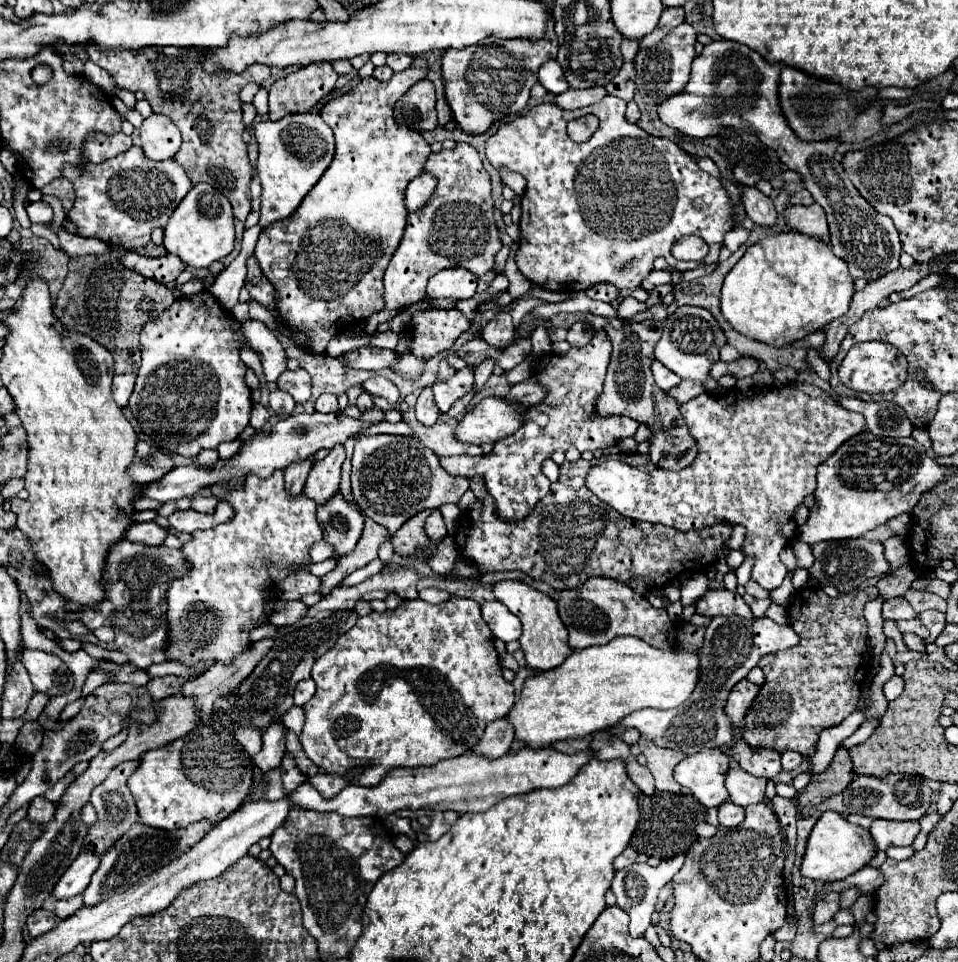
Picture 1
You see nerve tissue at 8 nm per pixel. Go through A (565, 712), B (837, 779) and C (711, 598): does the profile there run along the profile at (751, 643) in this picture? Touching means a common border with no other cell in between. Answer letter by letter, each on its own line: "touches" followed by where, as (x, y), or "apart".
A: touches (666, 709)
B: apart
C: touches (733, 614)

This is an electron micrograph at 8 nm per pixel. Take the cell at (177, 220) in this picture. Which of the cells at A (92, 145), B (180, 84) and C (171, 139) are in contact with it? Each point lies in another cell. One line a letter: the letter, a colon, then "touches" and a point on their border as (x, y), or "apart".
A: apart
B: touches (221, 193)
C: apart

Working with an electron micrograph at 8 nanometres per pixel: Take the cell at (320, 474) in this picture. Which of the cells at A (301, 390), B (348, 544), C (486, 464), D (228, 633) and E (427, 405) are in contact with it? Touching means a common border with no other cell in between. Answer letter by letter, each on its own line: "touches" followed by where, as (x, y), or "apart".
A: apart
B: touches (328, 501)
C: apart
D: touches (309, 498)
E: apart

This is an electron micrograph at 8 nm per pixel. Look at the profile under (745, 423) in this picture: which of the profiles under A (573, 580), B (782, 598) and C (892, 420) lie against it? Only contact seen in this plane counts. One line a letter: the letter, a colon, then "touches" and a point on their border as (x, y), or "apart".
A: touches (643, 520)
B: touches (781, 582)
C: touches (852, 411)

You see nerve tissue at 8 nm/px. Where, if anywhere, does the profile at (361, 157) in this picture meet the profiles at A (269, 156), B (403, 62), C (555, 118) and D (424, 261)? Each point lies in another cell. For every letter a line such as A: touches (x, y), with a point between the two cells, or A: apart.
A: touches (319, 178)
B: touches (406, 67)
C: apart
D: touches (386, 269)

